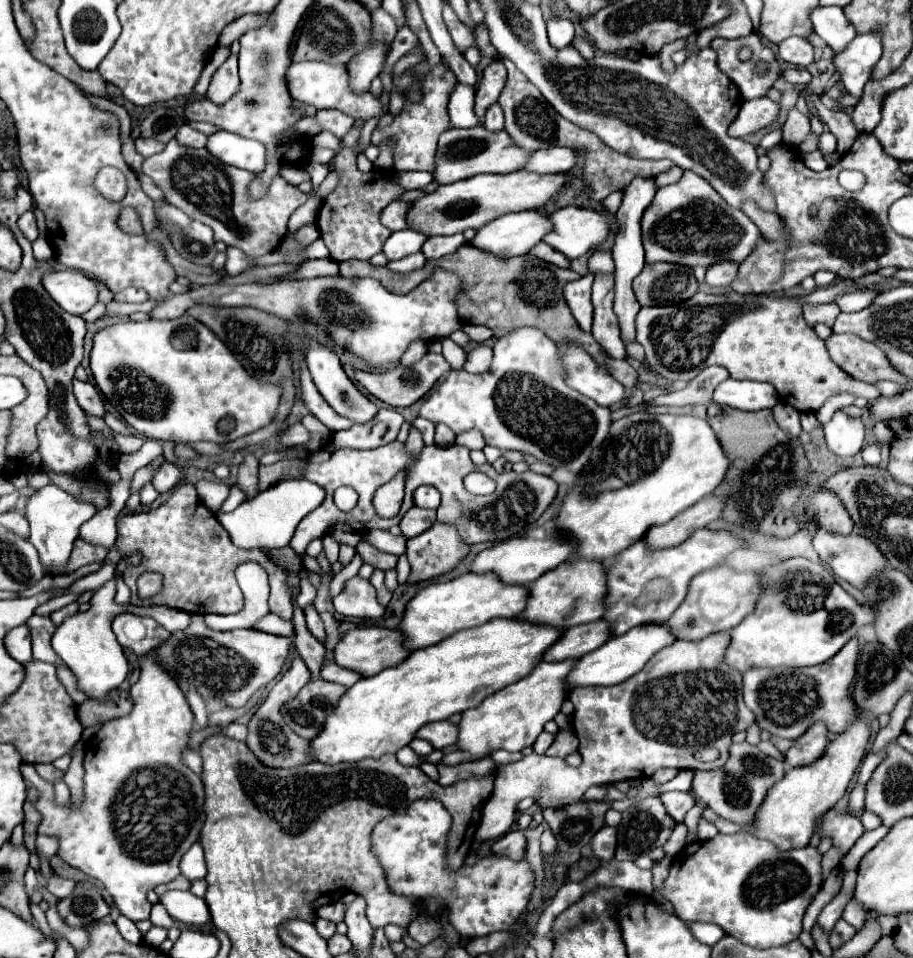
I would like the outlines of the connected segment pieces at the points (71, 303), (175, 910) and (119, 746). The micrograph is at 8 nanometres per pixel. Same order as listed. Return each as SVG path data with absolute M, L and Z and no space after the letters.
M53 270L43 276L43 286L49 296L69 314L79 316L97 302L95 282L79 270Z
M171 890L171 892L165 892L159 898L159 902L167 908L171 918L175 918L187 926L199 928L211 920L211 912L209 912L209 906L205 904L205 898L193 896L191 892Z
M147 654L139 656L139 668L139 680L131 686L131 714L106 722L85 744L85 798L81 806L71 806L71 802L59 806L55 802L53 784L43 780L31 764L21 766L23 776L39 792L39 798L35 802L35 810L41 814L37 834L57 838L57 856L69 866L99 880L103 888L113 896L119 912L133 922L149 920L147 892L157 886L157 874L179 874L179 860L189 850L189 846L197 842L201 826L205 822L203 782L191 768L181 762L181 752L187 748L187 734L193 724L189 702L173 676L165 672L155 658Z

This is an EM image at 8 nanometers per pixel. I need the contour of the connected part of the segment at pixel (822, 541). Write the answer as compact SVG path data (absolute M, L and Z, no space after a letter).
M819 529L812 540L812 545L817 550L819 558L825 564L831 566L831 570L835 572L835 576L847 580L849 584L853 584L857 588L863 586L867 580L871 580L885 566L885 558L879 552L879 548L873 542L869 542L865 536L855 534L855 532L848 536L843 536Z

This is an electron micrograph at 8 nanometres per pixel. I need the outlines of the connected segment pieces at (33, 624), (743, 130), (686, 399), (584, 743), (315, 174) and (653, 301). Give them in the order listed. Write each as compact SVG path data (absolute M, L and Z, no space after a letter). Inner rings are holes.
M33 614L27 620L27 626L31 630L31 640L33 640L33 658L49 662L49 664L61 664L61 658L51 648L51 636L55 632L51 618Z
M767 96L749 100L749 102L745 102L741 106L739 116L729 126L729 136L743 138L747 134L755 134L755 132L759 132L763 128L773 126L777 116L779 116L779 104L769 100Z
M709 366L703 368L691 382L687 388L679 390L679 392L671 392L671 394L663 394L657 396L649 402L643 402L643 406L685 406L685 404L705 404L711 402L713 390L717 388L717 384L721 384L723 380L729 378L729 372L721 366Z
M717 632L699 642L677 640L669 648L657 652L641 672L637 672L635 676L617 686L591 686L591 688L575 688L573 692L569 692L569 700L575 706L573 732L579 740L579 754L583 758L583 764L573 768L561 758L529 754L515 764L499 766L495 790L491 798L485 802L477 836L483 840L503 836L515 822L517 804L527 796L535 796L541 786L545 786L545 790L537 796L537 802L543 806L557 808L577 802L589 786L615 784L621 780L633 780L641 776L651 778L651 774L661 766L671 766L677 770L681 768L711 770L721 766L729 756L731 736L739 730L747 730L747 726L755 722L753 712L743 704L741 698L741 674L723 662L727 644L729 644L729 632ZM703 746L717 748L721 752L719 760L715 762L695 760L693 752Z
M310 161L305 168L311 176L313 190L316 190L320 186L321 182L323 182L330 172L327 166L314 161Z
M657 262L633 280L633 292L641 306L681 304L697 292L697 280L691 268Z

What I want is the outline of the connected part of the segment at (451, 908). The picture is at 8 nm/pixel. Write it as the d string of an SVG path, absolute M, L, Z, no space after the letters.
M415 800L405 812L385 816L371 832L371 850L377 856L387 886L393 894L439 900L447 912L449 924L463 938L479 938L497 930L509 930L527 908L535 890L535 874L527 860L509 860L507 856L479 856L473 866L463 864L453 870L447 864L447 834L451 816L437 800Z

